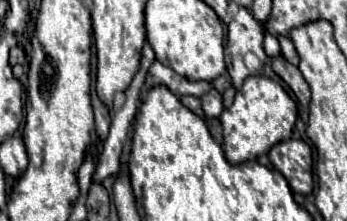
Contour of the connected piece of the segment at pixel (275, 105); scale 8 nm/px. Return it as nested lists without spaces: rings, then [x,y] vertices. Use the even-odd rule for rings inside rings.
[[[265,75],[247,77],[243,87],[237,91],[233,105],[221,113],[223,149],[229,163],[237,165],[255,159],[267,153],[275,143],[287,141],[293,134],[295,119],[297,119],[295,101],[287,95],[287,91],[279,83]]]

